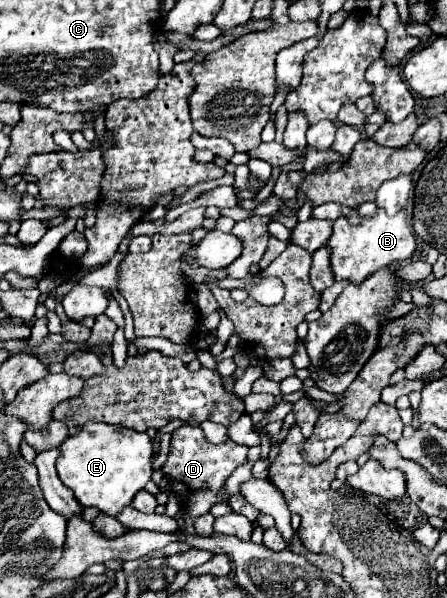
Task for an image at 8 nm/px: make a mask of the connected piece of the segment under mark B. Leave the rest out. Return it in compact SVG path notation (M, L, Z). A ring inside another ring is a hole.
M378 208L376 216L360 218L358 226L352 226L348 222L348 218L342 216L334 222L334 232L332 232L328 244L332 248L332 268L334 268L336 280L346 278L356 284L360 284L366 276L370 276L372 272L384 268L392 262L404 262L404 260L412 258L412 254L416 252L416 236L412 232L412 226L408 222L404 208L398 214L394 214L392 218L386 216L386 212L382 208Z

